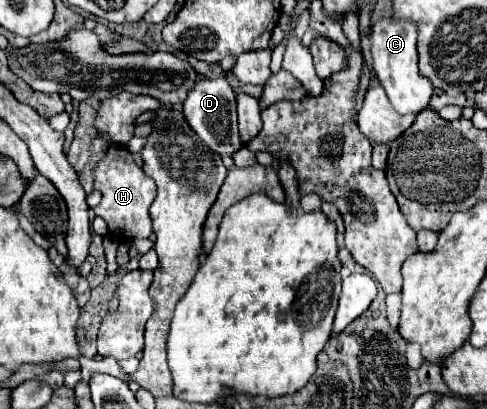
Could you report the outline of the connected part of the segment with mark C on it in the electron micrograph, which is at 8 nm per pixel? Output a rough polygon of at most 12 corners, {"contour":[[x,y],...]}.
{"contour":[[382,18],[372,68],[398,114],[420,114],[432,82],[418,72],[416,26]]}

